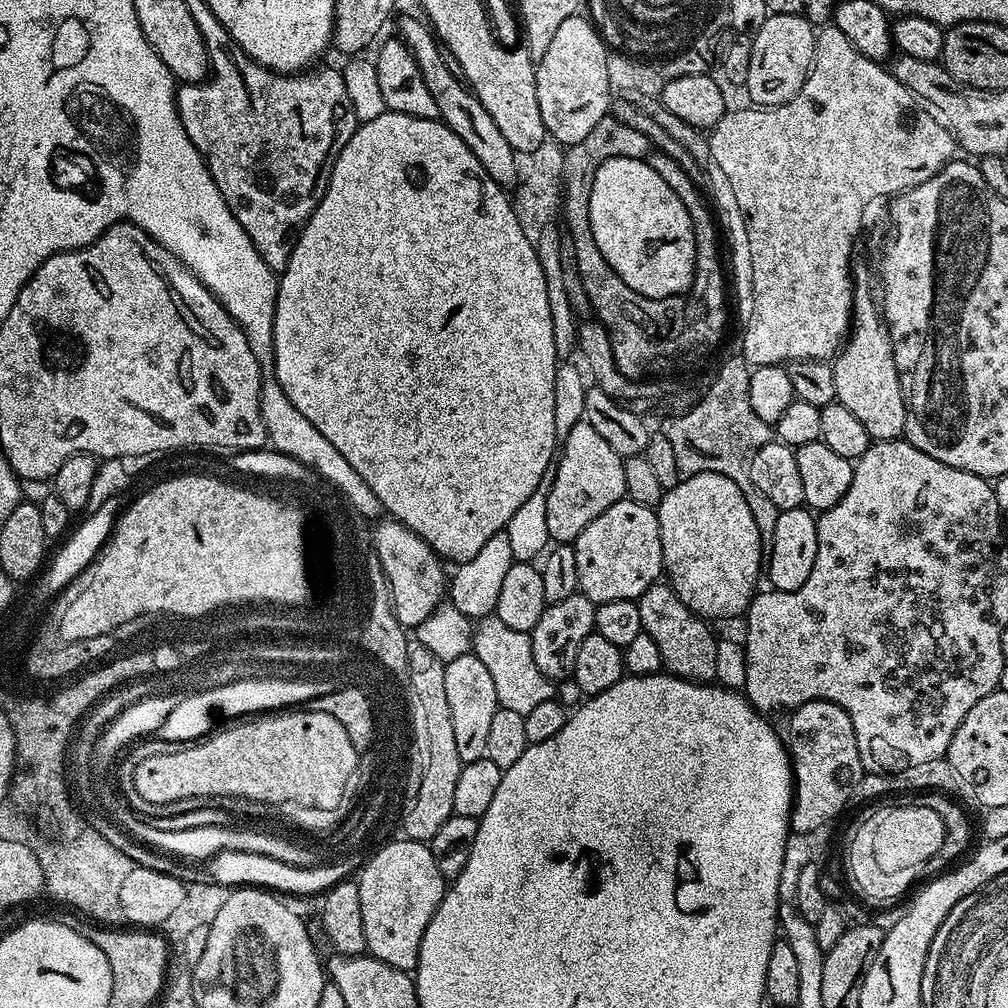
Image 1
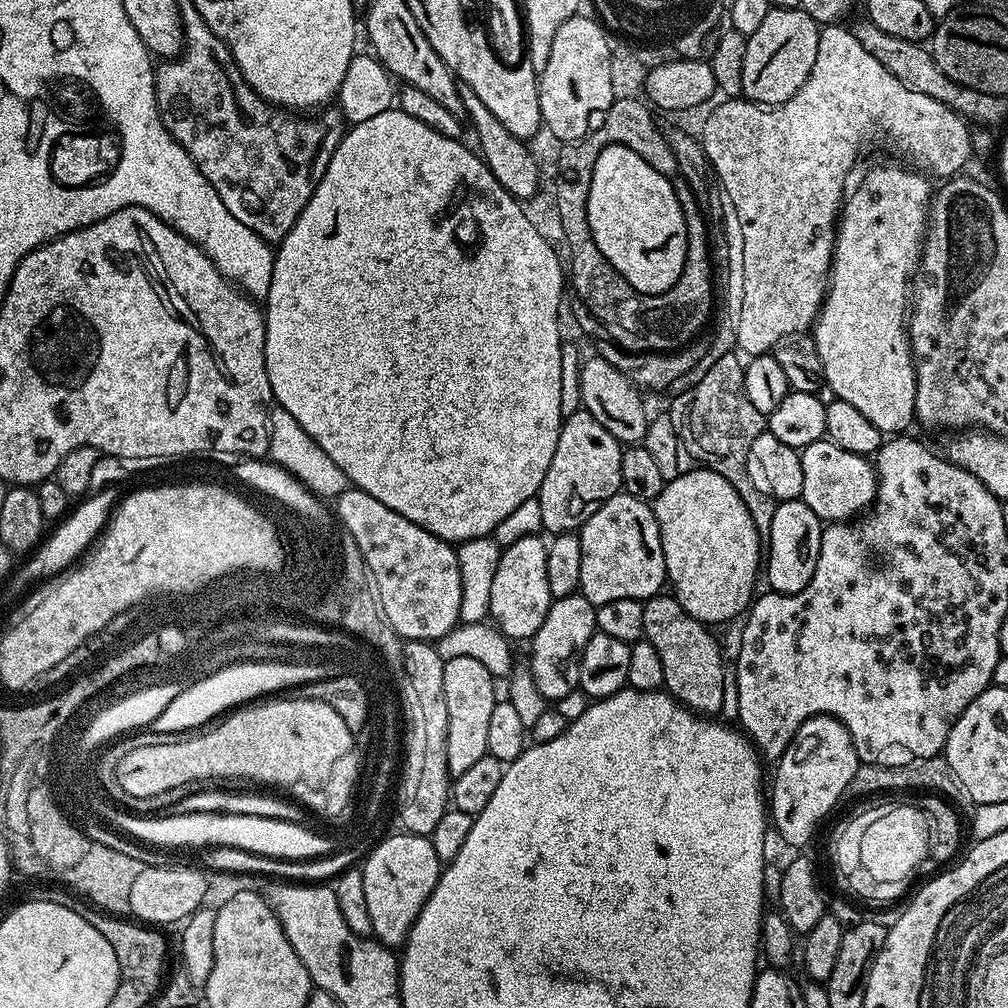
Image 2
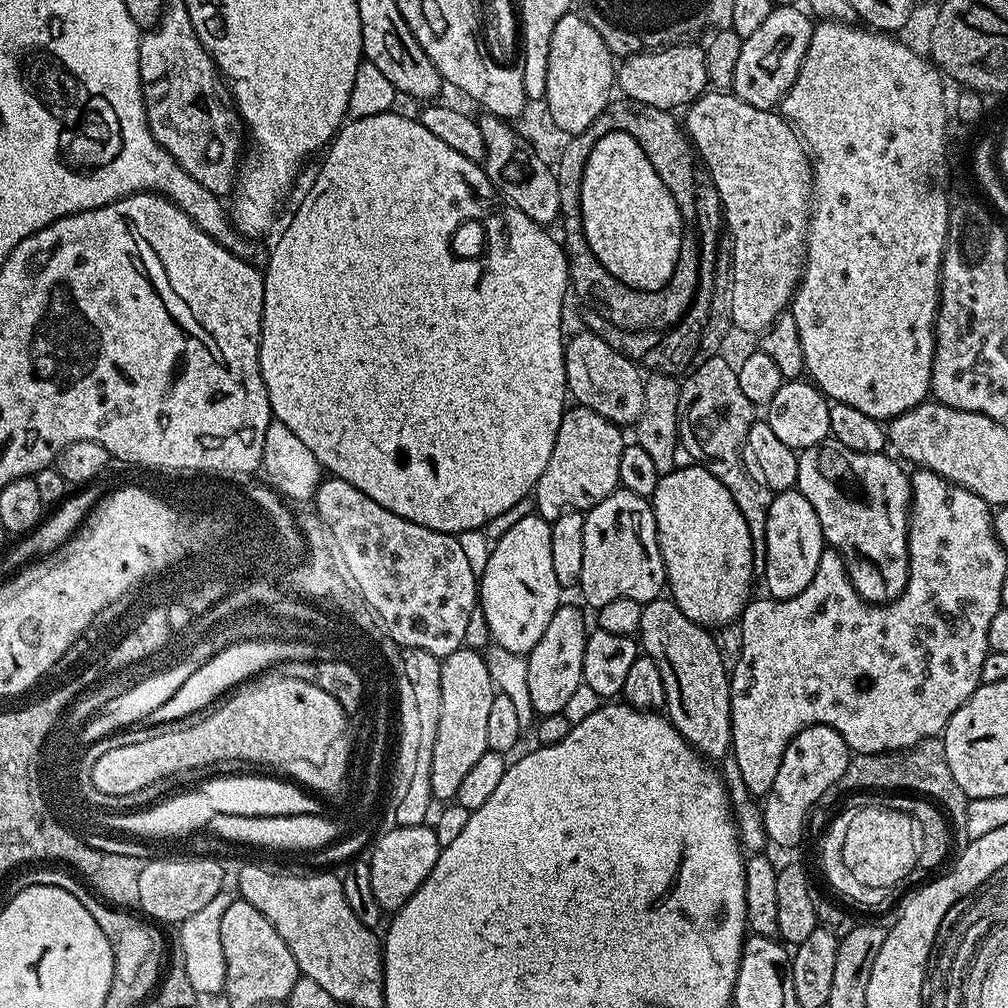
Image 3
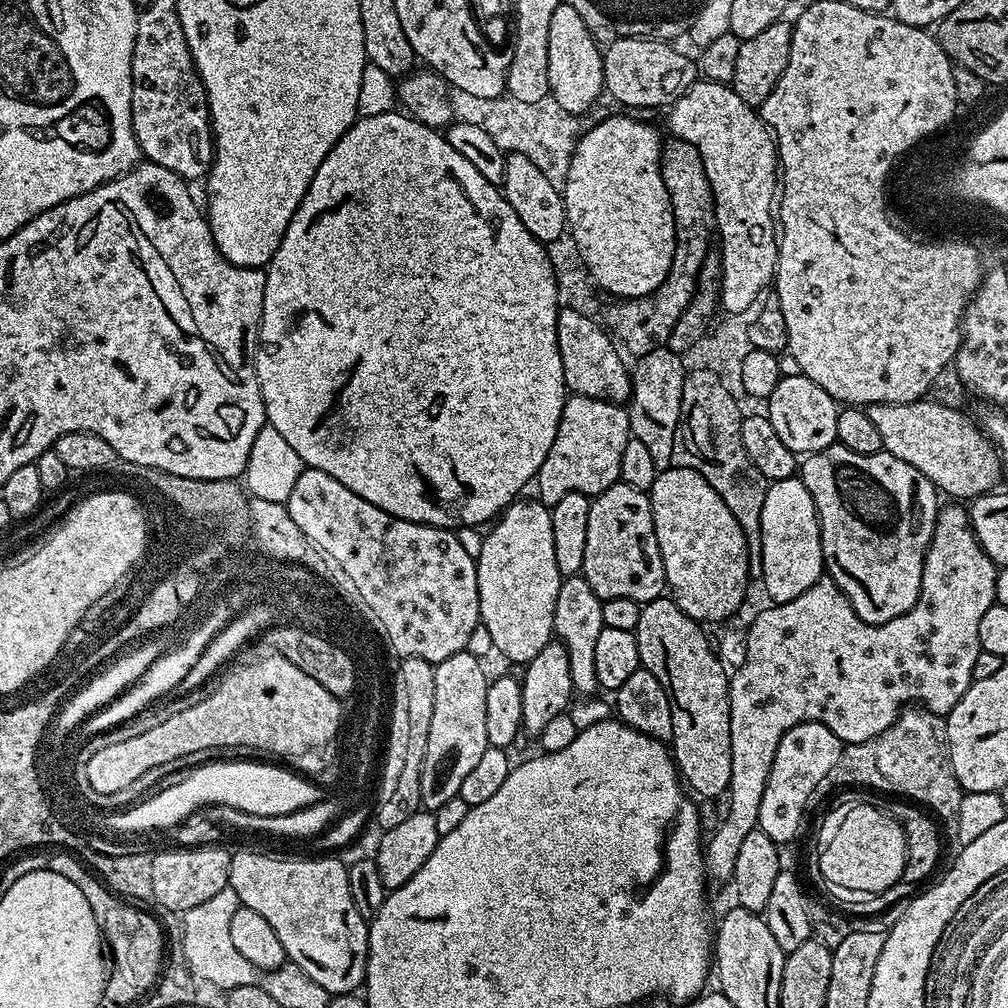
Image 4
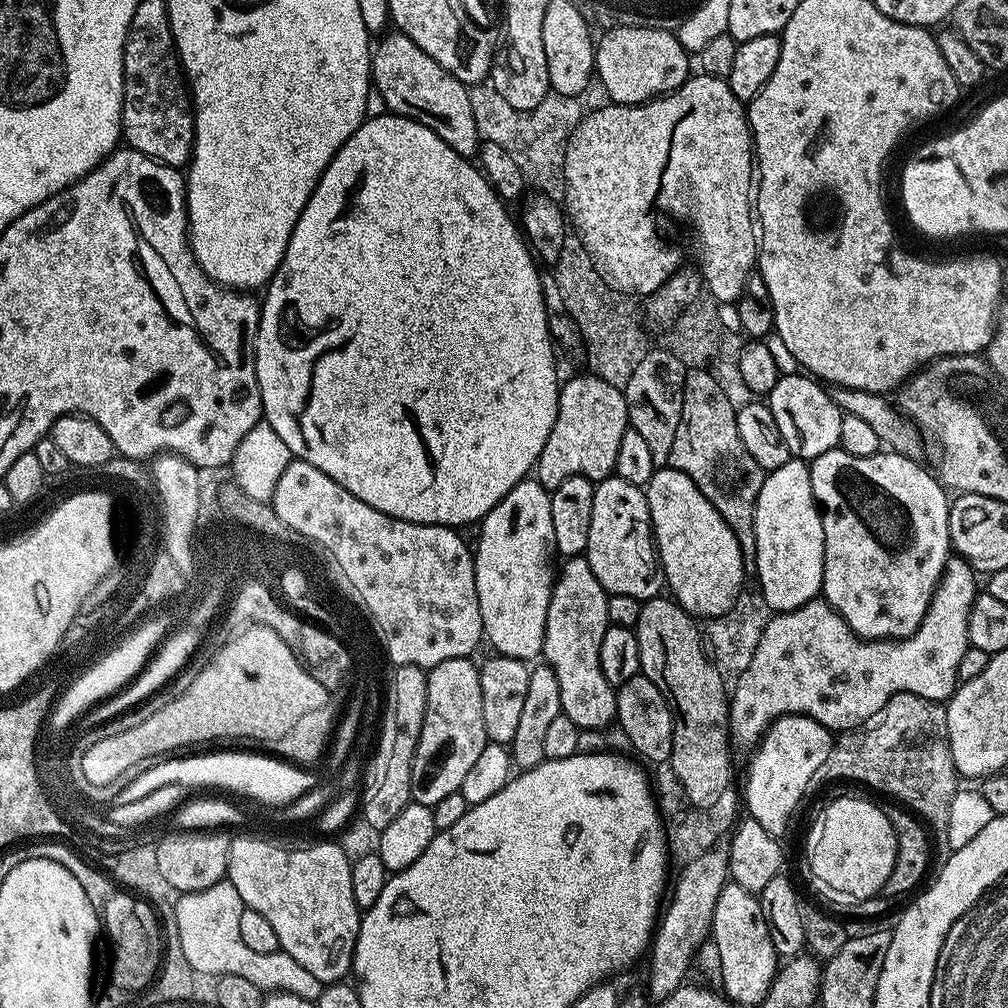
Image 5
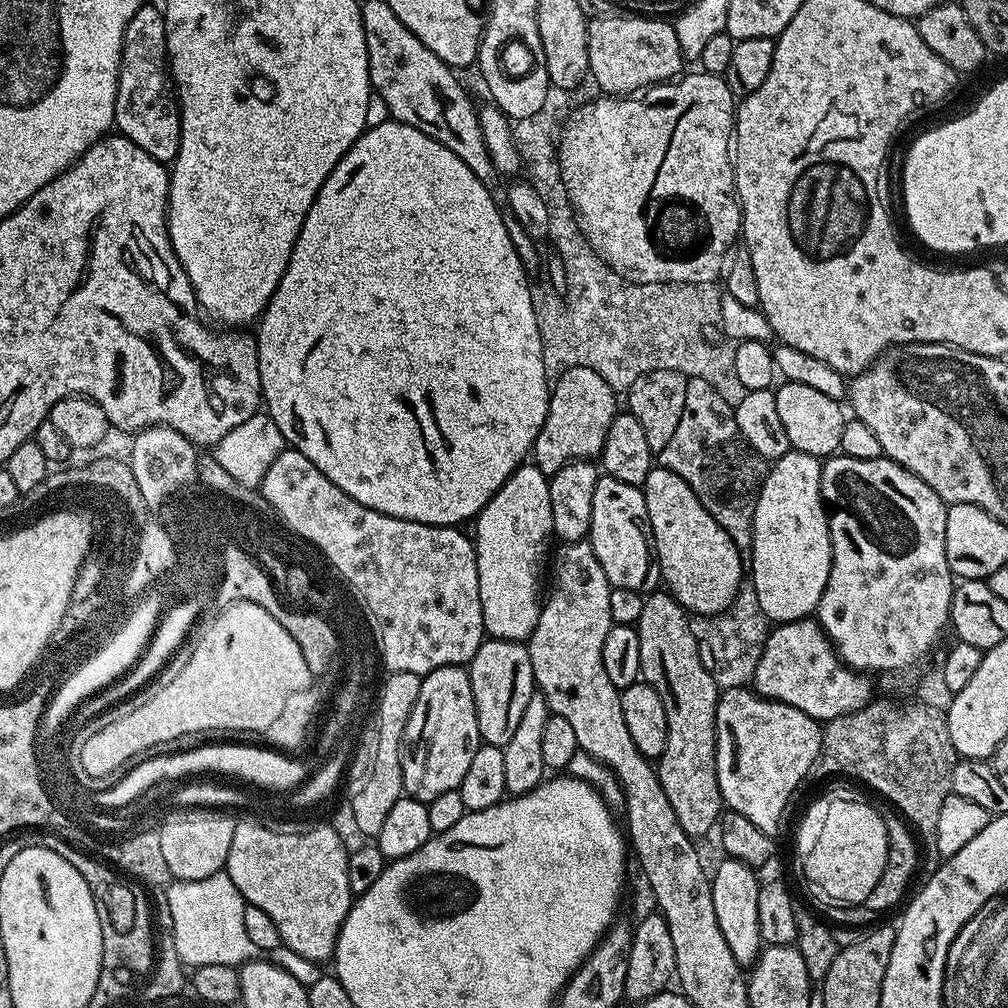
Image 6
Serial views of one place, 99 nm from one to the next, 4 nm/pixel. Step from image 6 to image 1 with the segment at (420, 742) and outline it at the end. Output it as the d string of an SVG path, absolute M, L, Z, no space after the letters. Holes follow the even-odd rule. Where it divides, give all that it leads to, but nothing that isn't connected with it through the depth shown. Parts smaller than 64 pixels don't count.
M473 654L454 658L444 665L446 670L446 699L450 702L450 722L454 722L454 739L458 745L458 758L465 765L486 757L486 741L490 721L498 707L494 681L486 666Z

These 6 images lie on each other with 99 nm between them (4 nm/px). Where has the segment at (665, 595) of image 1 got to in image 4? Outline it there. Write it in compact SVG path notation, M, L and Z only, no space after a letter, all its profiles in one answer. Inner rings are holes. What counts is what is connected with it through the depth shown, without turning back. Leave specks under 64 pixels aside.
M671 598L649 600L638 614L636 641L640 663L666 690L670 698L670 714L672 715L671 751L674 763L682 777L683 783L693 793L700 796L723 797L730 782L730 698L728 686L730 677L722 670L722 662L718 662L716 650L711 639L704 637L705 629L689 616Z

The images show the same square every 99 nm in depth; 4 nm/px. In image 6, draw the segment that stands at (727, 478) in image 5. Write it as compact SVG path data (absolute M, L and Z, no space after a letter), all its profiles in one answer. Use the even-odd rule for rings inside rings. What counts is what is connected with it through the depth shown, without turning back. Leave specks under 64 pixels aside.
M705 382L704 392L700 392L700 400L696 400L696 404L688 404L688 408L684 408L683 423L680 424L679 432L676 432L675 440L668 445L667 452L664 452L664 459L658 464L659 467L678 474L690 485L694 494L698 494L702 506L706 506L706 510L712 515L714 522L718 522L718 526L722 526L722 530L726 530L726 534L730 534L730 542L734 542L740 555L740 564L748 570L752 566L754 510L758 506L764 479L768 477L769 461L760 456L758 458L732 458L732 460L724 458L724 462L728 462L728 464L722 464L724 476L702 476L708 472L708 466L704 466L704 458L698 458L698 448L696 448L696 452L692 452L694 448L688 448L688 444L694 446L692 438L696 434L690 428L696 428L698 416L704 416L704 422L710 422L710 414L712 416L724 414L724 418L728 418L727 404L726 398L722 398L722 394L718 394L718 390L714 390L714 386L710 386L710 382ZM694 418L696 418L696 422L694 422ZM688 454L696 454L696 456L688 456Z

